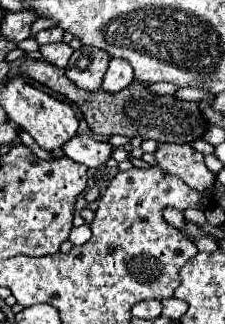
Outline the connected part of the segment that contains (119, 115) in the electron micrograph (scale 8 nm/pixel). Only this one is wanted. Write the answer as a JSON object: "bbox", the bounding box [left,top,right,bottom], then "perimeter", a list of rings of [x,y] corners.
{"bbox":[20,58,206,144],"perimeter":[[[26,58],[20,66],[20,74],[34,78],[36,82],[52,88],[54,92],[66,96],[70,102],[74,102],[92,132],[96,134],[104,134],[104,136],[112,136],[112,134],[122,134],[122,136],[140,136],[142,140],[152,138],[156,142],[178,142],[178,144],[190,144],[196,138],[202,138],[206,132],[206,124],[202,120],[202,112],[194,102],[176,102],[172,96],[156,96],[152,92],[148,92],[146,84],[140,82],[132,82],[130,86],[126,86],[126,90],[120,90],[118,94],[106,94],[104,90],[96,90],[96,92],[88,92],[88,90],[80,90],[76,88],[64,74],[62,68],[56,68],[44,60],[34,60],[34,58]]]}

